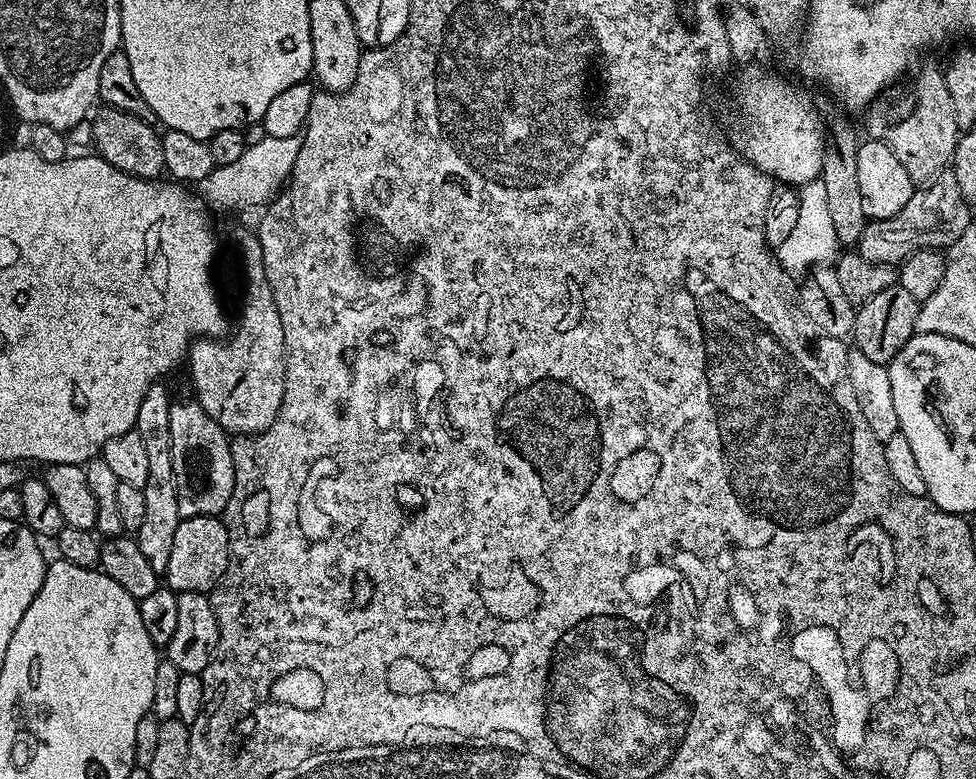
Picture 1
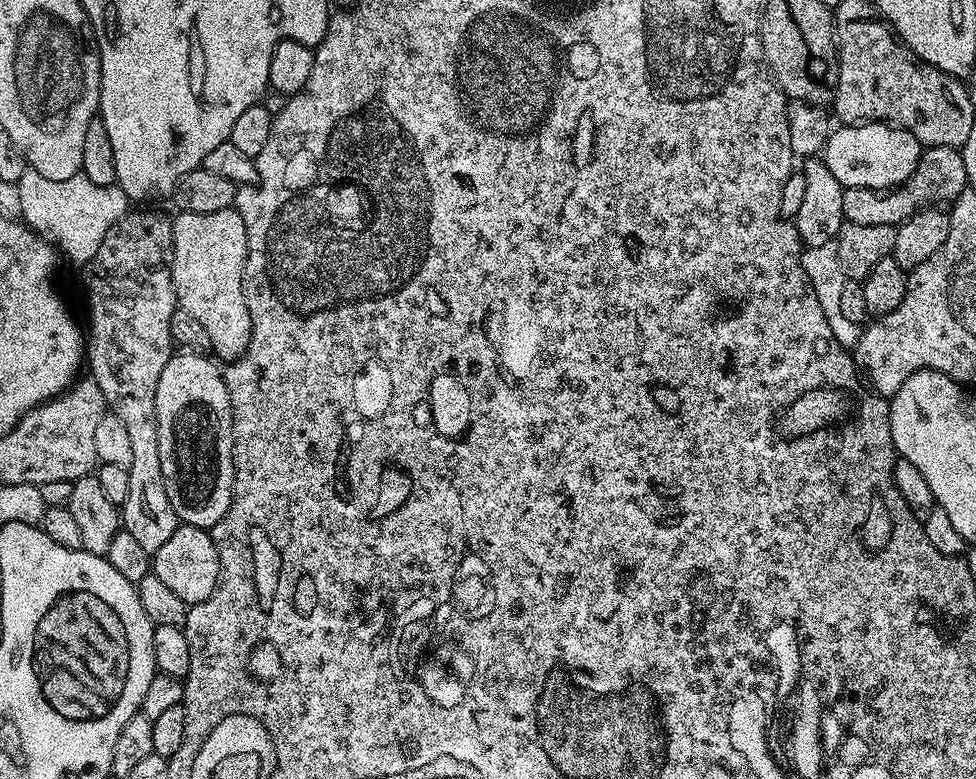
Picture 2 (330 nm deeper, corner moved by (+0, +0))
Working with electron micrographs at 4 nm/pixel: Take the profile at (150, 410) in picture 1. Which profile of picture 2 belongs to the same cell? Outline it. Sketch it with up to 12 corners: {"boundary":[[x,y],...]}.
{"boundary":[[129,213],[83,265],[86,368],[126,425],[122,528],[178,523],[158,458],[173,219]]}

